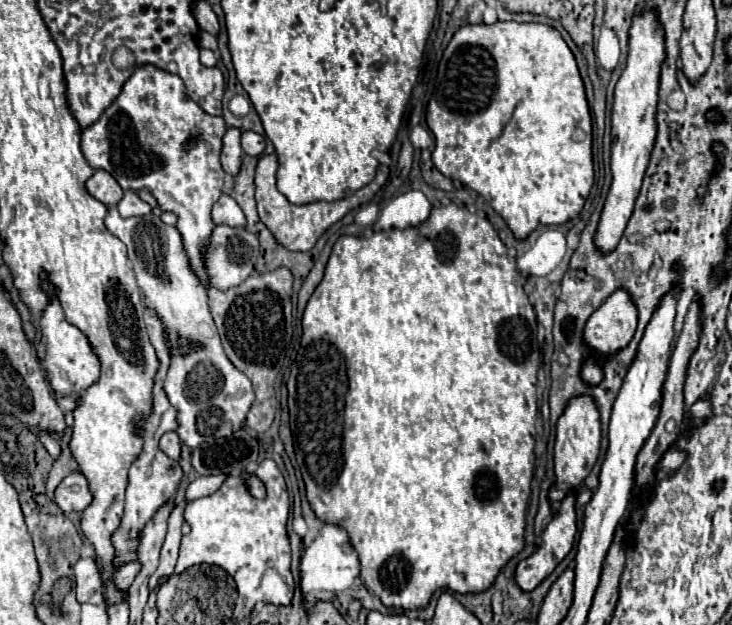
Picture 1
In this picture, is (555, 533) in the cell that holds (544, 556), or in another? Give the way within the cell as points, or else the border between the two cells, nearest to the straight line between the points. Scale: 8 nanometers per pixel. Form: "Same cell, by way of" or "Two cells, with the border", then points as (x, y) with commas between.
Same cell, by way of (548, 545)

